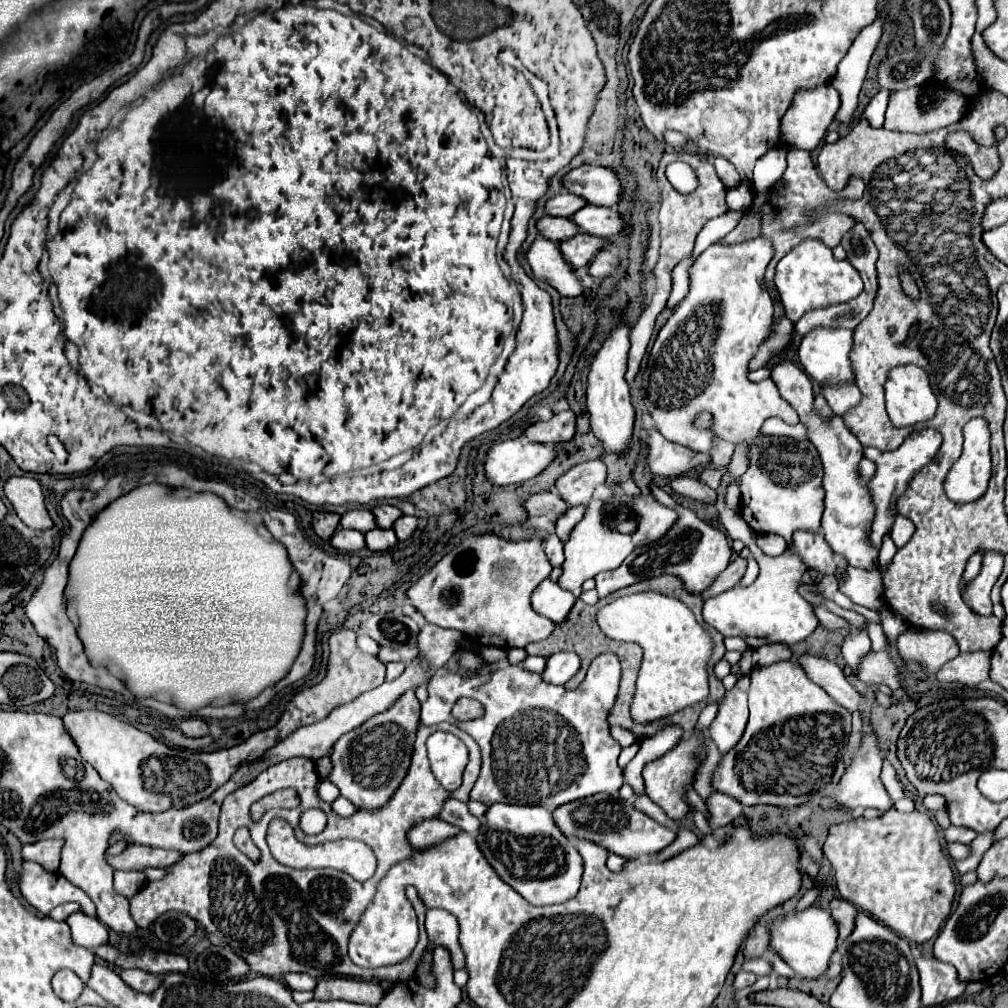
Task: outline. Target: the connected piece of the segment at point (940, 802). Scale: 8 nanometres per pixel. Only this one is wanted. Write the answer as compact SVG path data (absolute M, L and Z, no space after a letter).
M928 795L924 798L923 804L932 813L935 814L939 809L945 807L945 798L941 795Z

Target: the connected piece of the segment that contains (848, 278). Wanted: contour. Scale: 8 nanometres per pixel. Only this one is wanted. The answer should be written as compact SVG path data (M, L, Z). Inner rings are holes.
M813 239L803 241L799 247L795 247L777 263L773 281L779 293L781 305L793 323L797 323L811 309L825 309L831 305L847 303L855 299L864 288L858 271L847 259L835 259L829 247Z

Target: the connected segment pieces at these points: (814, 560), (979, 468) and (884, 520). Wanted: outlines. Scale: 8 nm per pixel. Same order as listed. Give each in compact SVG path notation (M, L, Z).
M795 531L787 551L791 555L797 555L805 563L805 567L817 569L823 575L833 575L837 571L833 551L831 551L831 547L827 547L825 539L819 533Z
M971 419L963 428L963 436L965 439L961 457L955 461L955 465L951 467L951 471L947 473L947 479L945 479L945 493L955 503L977 501L979 495L983 495L987 491L987 483L991 477L991 434L989 435L989 427L987 427L985 419Z
M923 429L923 431L915 431L911 433L901 447L897 447L895 451L879 451L879 449L873 449L873 447L865 447L863 453L867 459L875 461L877 463L877 473L875 477L869 481L869 489L873 493L873 503L875 503L875 519L873 519L873 525L871 525L871 533L869 533L869 539L871 543L879 549L881 543L883 543L883 537L891 531L891 525L893 525L893 519L897 517L897 511L895 511L895 503L897 499L903 495L903 491L909 487L909 481L913 479L913 475L925 467L937 453L941 445L941 435L933 429Z

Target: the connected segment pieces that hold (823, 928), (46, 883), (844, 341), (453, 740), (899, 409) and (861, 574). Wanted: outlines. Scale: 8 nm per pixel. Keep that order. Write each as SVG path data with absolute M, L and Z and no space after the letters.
M809 907L801 913L793 913L793 915L787 915L785 919L781 919L777 923L777 927L771 927L771 947L785 959L785 963L801 977L805 979L819 979L821 975L825 975L827 967L829 967L829 959L833 955L833 951L837 949L837 927L835 927L835 921L831 917L829 911L821 909L821 907Z
M23 861L23 871L19 873L19 891L41 915L49 915L51 909L63 903L79 903L83 913L95 915L93 901L81 889L73 887L73 883L59 873L47 873L33 861Z
M815 329L807 339L799 345L799 359L803 365L803 371L817 381L821 387L841 387L841 385L853 385L853 367L851 367L851 343L853 343L853 331L849 329Z
M435 731L427 739L427 751L435 779L439 779L447 791L457 789L461 785L461 777L469 759L465 743L451 733Z
M901 365L889 373L885 399L893 425L929 421L937 409L937 397L929 387L927 373L915 365Z
M847 567L841 579L841 593L851 597L853 603L863 607L873 607L873 611L881 609L883 599L883 581L879 569L855 569Z

